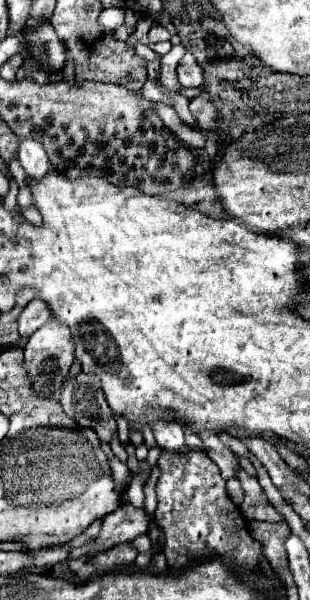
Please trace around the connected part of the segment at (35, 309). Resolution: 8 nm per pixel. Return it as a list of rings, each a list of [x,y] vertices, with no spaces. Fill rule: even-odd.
[[[40,299],[30,301],[30,303],[22,309],[22,313],[18,315],[18,319],[16,319],[20,337],[28,339],[28,337],[30,337],[36,329],[40,329],[48,319],[50,319],[50,309],[46,307],[46,303],[42,303]]]

